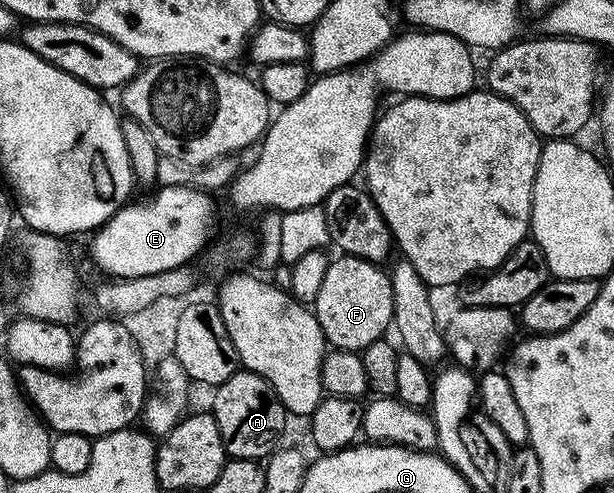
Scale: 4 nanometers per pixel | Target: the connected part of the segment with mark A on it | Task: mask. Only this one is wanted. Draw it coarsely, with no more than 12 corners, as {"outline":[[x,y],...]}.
{"outline":[[238,370],[210,411],[225,453],[263,461],[290,413],[274,386]]}

